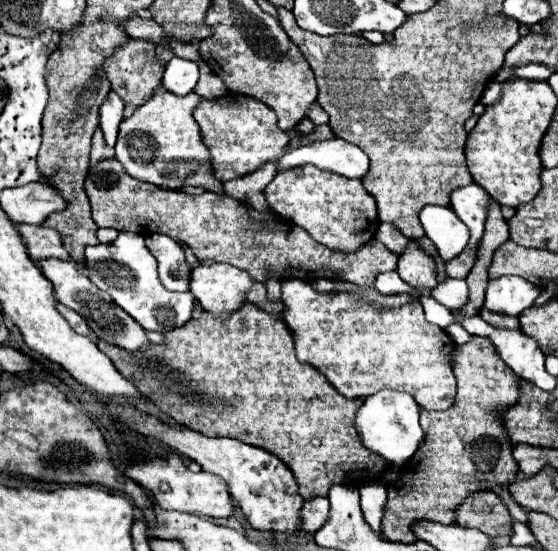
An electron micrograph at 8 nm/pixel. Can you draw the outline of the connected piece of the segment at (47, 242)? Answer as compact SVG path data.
M20 224L18 230L20 230L20 234L22 234L24 242L26 242L30 258L36 264L40 260L48 258L48 256L56 256L60 260L70 260L68 252L62 246L60 234L56 230L44 228L44 226L34 226L34 224Z

